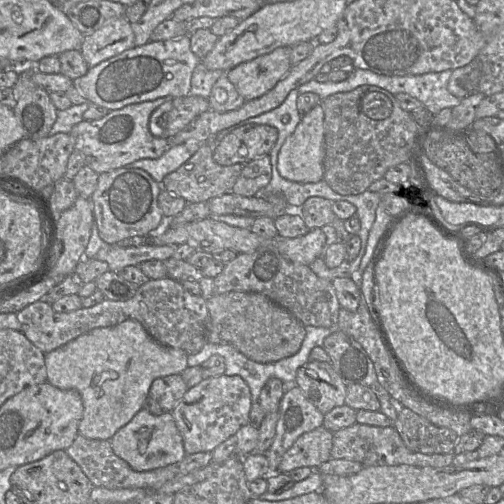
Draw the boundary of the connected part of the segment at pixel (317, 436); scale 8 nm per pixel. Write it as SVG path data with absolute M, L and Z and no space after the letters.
M320 426L299 436L283 455L277 472L288 473L301 467L313 470L331 459L333 433Z

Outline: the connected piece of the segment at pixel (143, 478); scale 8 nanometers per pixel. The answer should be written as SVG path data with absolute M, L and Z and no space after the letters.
M80 434L75 437L73 443L65 451L80 466L94 486L108 489L159 489L163 484L175 477L203 468L212 462L212 452L197 452L189 455L186 454L181 461L165 467L156 468L150 471L135 471L127 462L114 453L110 439L90 439Z

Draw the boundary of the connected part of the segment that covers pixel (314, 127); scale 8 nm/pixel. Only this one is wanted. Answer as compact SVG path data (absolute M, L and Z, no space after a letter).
M320 103L301 117L295 131L283 143L278 154L277 169L286 180L301 184L317 183L323 180L324 156L324 110Z

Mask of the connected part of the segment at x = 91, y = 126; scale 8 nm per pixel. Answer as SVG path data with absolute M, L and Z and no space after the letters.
M161 97L152 101L127 105L121 109L111 110L101 119L86 121L72 127L69 133L73 139L74 150L82 153L85 163L96 173L101 174L140 159L157 159L168 149L168 138L155 137L149 129L152 113L172 97Z

